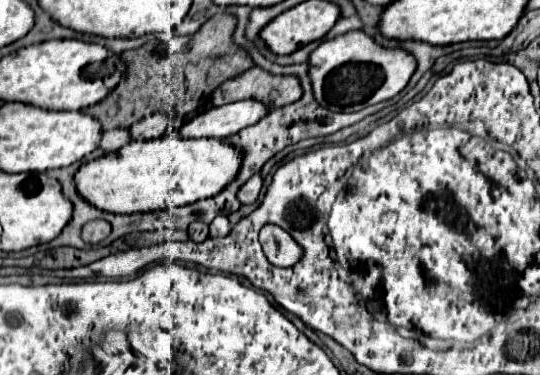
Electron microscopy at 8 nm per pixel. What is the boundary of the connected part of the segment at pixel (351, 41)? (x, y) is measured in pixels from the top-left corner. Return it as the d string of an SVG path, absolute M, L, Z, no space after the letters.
M352 30L320 42L320 46L310 52L308 66L314 98L320 106L332 112L358 112L370 104L394 98L408 84L416 70L416 60L400 48L386 50L378 46L362 30Z

